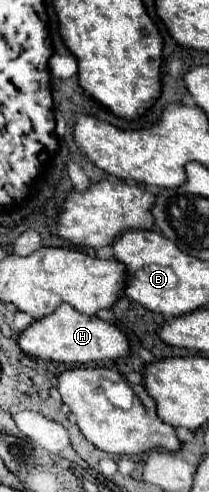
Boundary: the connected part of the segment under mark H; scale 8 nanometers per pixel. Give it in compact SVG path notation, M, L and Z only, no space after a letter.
M67 303L57 307L55 313L31 323L31 327L19 335L19 345L31 357L61 363L93 363L101 359L121 359L129 355L129 339L123 331L95 315L83 315L75 311Z

